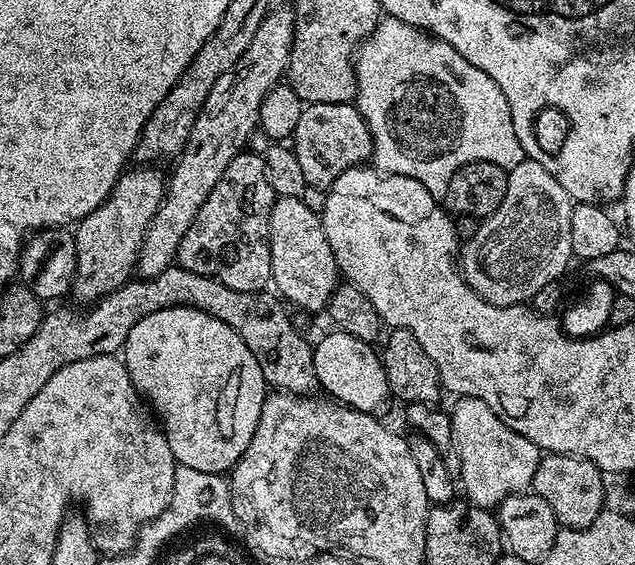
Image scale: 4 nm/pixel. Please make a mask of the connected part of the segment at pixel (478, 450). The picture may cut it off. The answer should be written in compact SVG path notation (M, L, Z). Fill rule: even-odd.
M471 397L457 398L458 406L452 409L450 413L450 422L452 423L453 442L458 446L458 454L460 455L460 463L462 464L462 472L460 474L460 489L464 492L465 500L471 505L478 505L482 509L493 510L502 504L504 499L508 499L517 493L525 493L533 486L534 476L536 475L536 467L542 462L543 450L537 449L531 441L524 439L524 435L520 435L516 431L512 431L512 427L508 427L498 418L496 411L492 411L492 407L488 407L480 399L472 399Z

